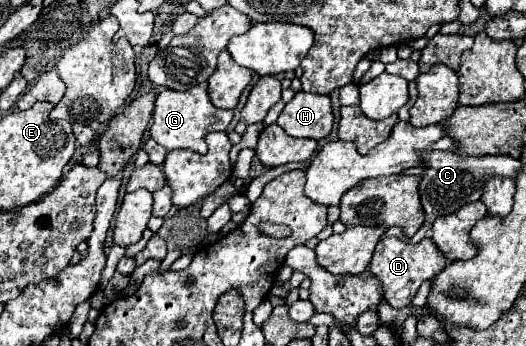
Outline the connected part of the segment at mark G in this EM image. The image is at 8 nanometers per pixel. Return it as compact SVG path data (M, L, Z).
M196 84L188 88L186 92L174 92L174 90L162 90L156 96L154 102L154 112L152 112L152 128L150 128L150 138L156 140L160 146L166 150L176 150L176 148L190 148L198 154L206 154L204 146L204 136L208 132L218 132L226 130L230 120L232 120L232 110L220 110L212 106L208 98L208 90L204 84Z

